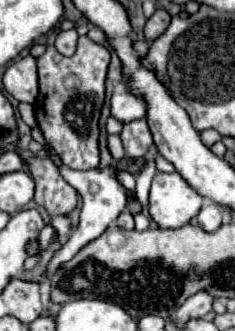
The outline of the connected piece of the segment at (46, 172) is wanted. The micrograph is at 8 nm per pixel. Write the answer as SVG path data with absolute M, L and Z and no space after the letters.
M50 157L44 159L28 159L28 165L32 169L32 177L36 181L36 197L34 201L42 205L52 217L54 215L66 215L76 207L78 193L74 187L70 187L50 161Z

